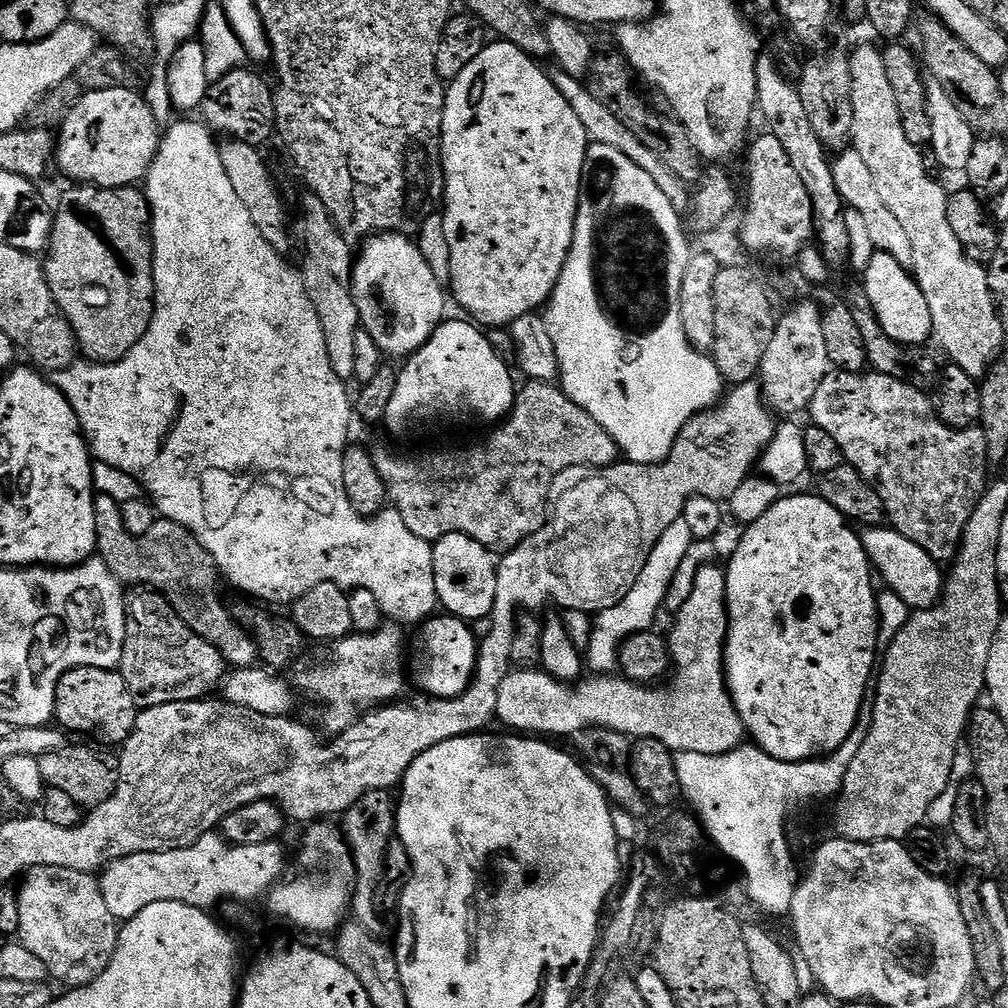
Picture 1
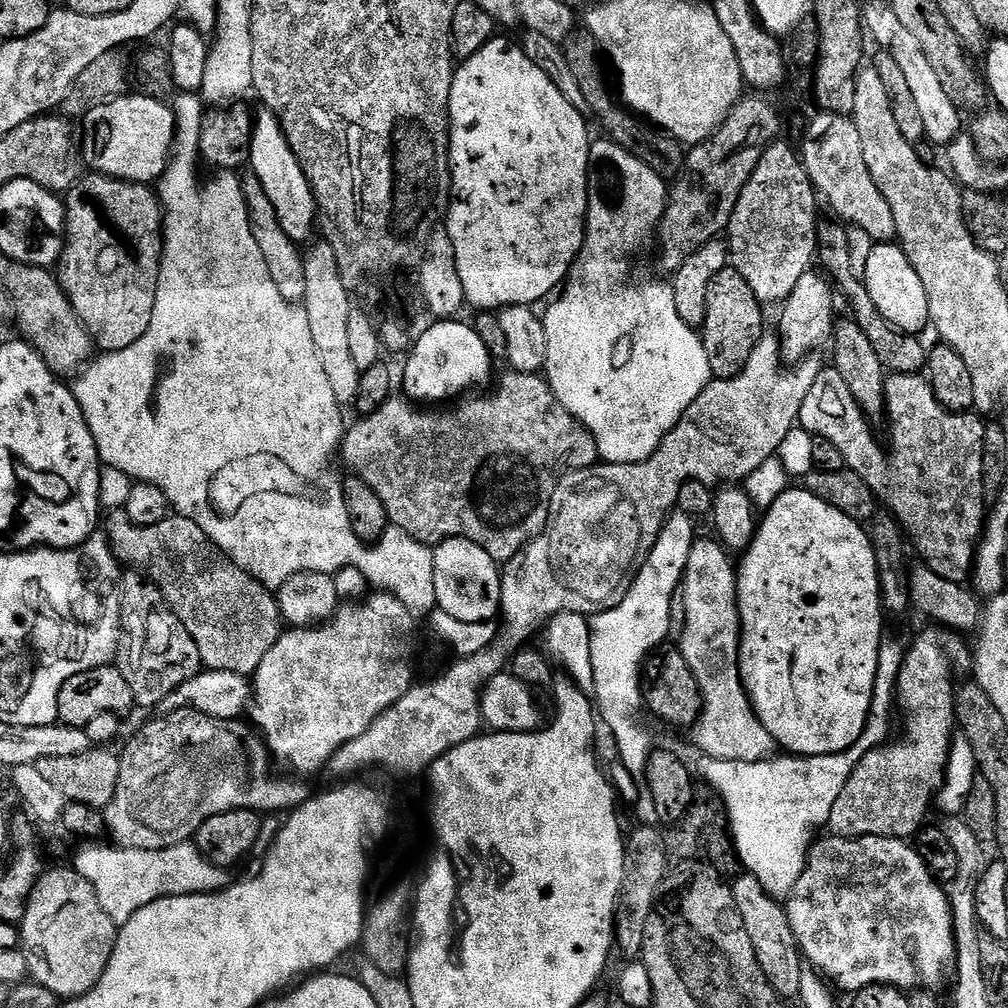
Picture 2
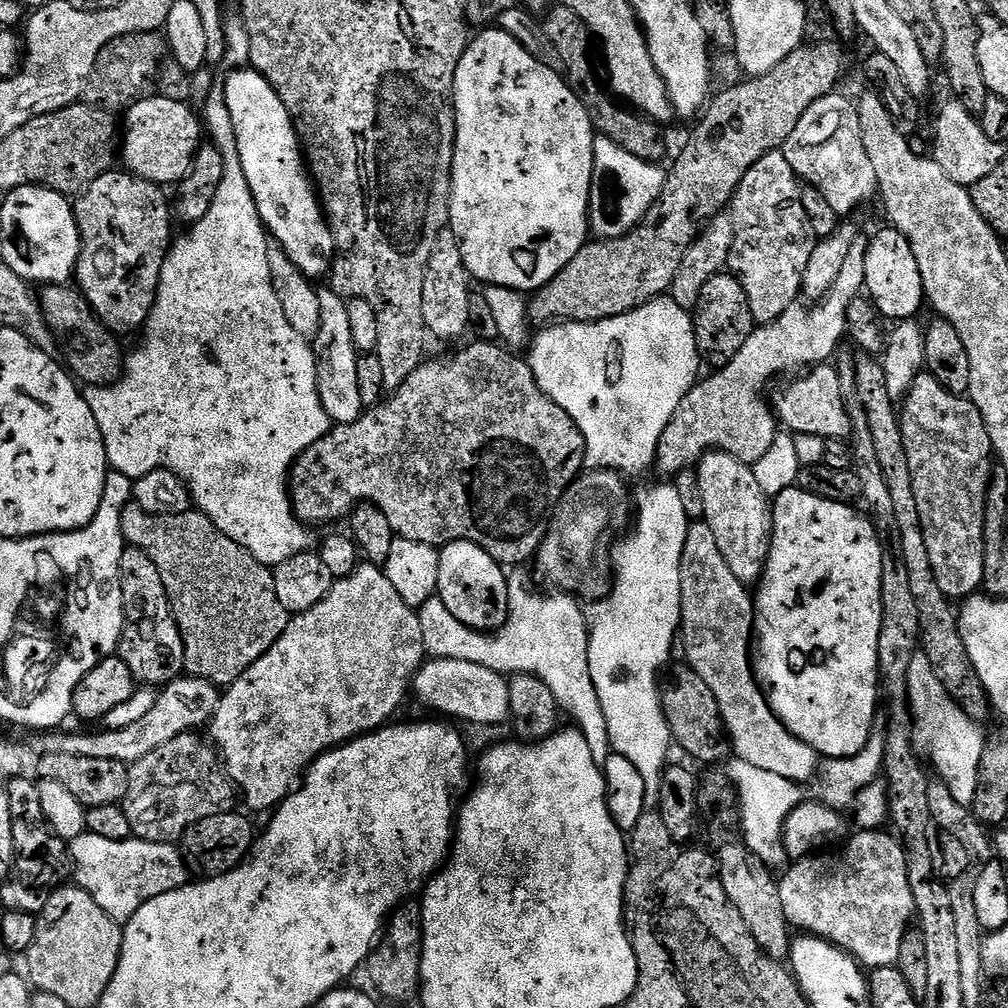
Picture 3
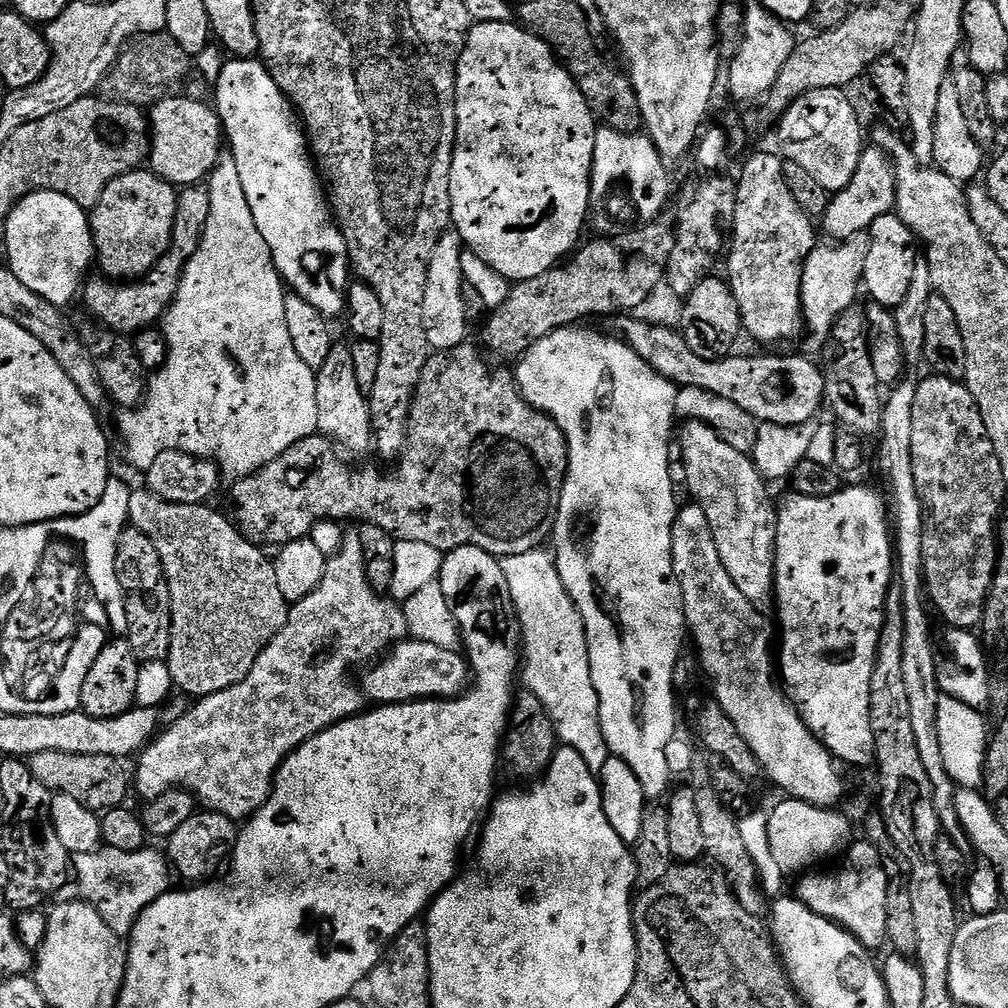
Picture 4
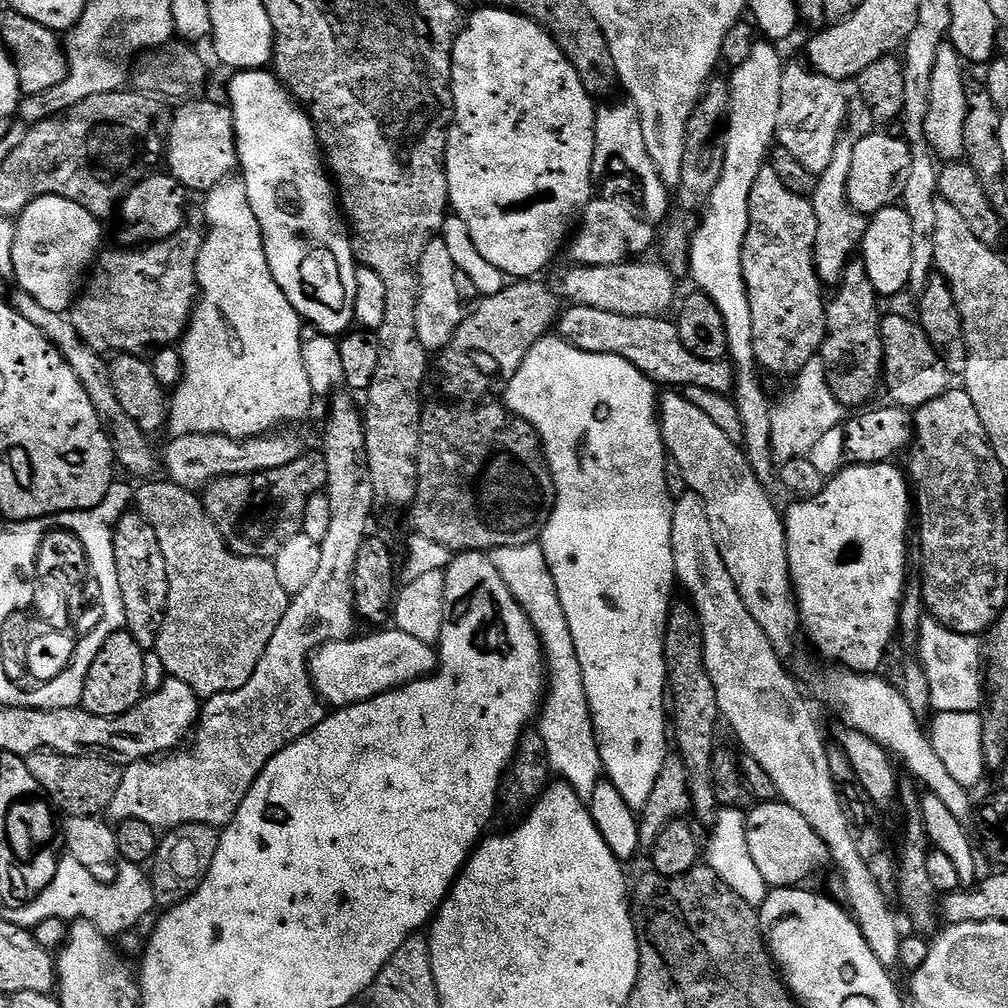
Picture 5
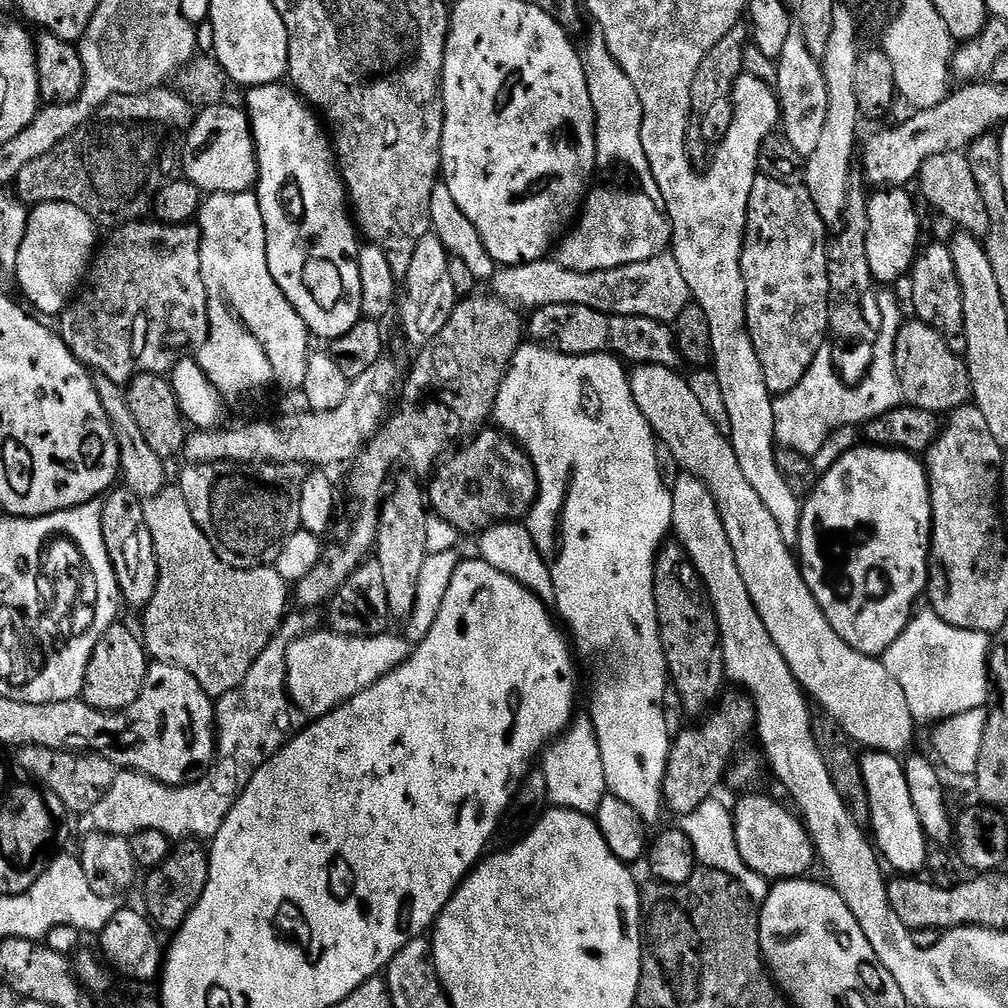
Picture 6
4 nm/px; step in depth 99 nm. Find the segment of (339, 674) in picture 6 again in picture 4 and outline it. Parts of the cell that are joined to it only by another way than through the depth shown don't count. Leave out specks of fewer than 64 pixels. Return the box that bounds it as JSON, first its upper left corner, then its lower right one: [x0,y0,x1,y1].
[362,638,470,705]

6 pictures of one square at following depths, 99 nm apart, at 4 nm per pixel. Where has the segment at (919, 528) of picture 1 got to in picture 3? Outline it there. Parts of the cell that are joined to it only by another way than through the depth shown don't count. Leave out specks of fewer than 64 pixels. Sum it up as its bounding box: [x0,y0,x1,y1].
[774,363,994,602]

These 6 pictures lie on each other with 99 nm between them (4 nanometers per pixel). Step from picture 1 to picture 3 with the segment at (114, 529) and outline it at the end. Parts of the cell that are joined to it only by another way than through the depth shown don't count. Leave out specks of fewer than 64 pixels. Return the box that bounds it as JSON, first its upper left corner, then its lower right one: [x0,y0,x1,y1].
[122,502,290,686]

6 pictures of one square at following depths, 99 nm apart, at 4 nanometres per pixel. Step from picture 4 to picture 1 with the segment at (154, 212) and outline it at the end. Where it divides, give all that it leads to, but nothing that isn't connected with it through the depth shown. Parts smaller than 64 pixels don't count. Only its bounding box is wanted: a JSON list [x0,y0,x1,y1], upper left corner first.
[42,184,156,364]

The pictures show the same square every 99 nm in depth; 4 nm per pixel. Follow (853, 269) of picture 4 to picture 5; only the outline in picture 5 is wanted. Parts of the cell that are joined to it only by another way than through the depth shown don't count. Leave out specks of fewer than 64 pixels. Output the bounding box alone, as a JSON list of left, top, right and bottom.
[810,138,869,286]

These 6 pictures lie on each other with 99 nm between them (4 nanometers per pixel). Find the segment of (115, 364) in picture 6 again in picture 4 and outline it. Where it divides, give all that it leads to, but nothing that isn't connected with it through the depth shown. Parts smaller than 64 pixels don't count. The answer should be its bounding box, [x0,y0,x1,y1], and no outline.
[82,186,210,334]

